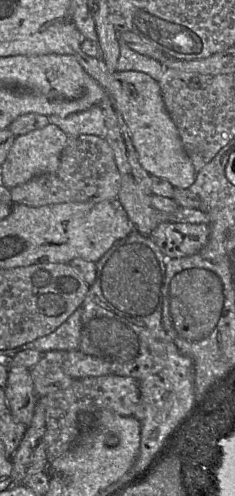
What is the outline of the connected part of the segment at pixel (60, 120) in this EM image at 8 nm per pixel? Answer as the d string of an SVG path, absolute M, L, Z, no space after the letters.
M100 104L67 116L50 115L48 118L49 123L57 125L69 136L80 134L92 134L103 138L106 136L105 116Z

